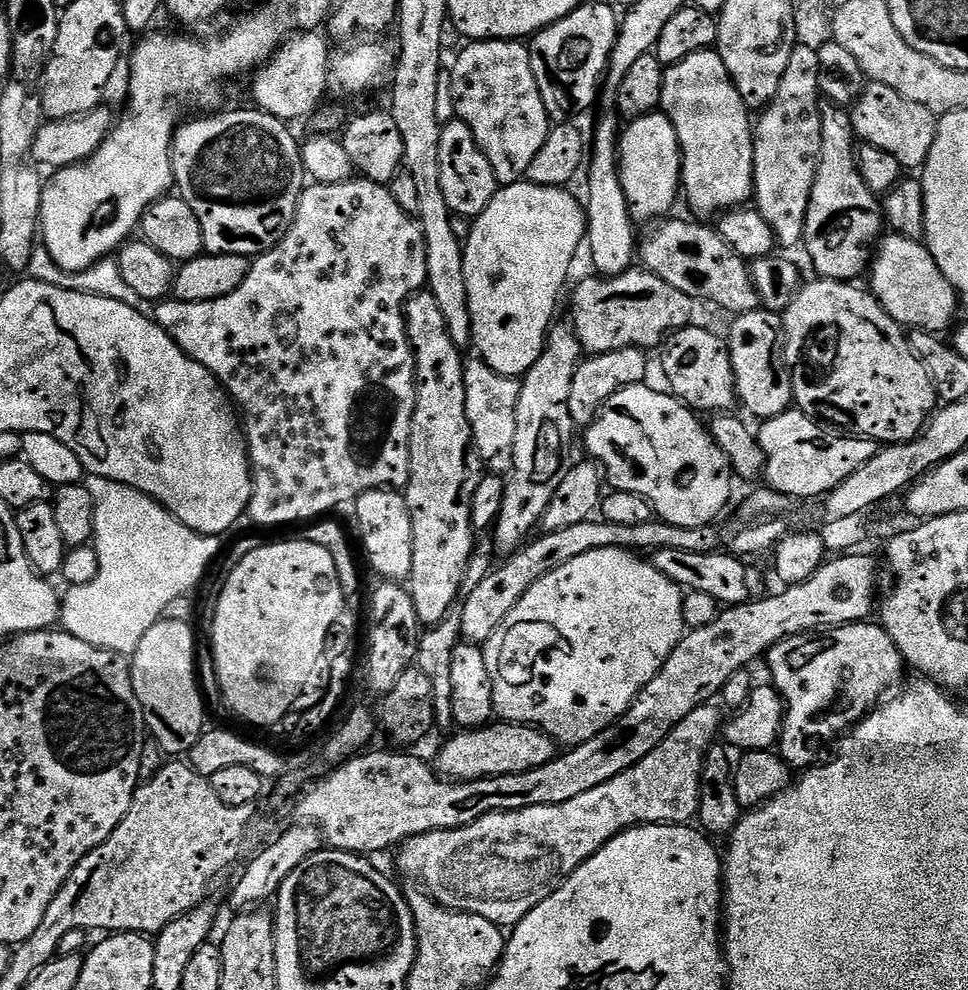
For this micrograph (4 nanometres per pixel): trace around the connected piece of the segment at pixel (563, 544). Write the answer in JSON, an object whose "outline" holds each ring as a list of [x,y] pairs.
{"outline":[[[589,518],[586,522],[578,522],[578,526],[566,526],[566,530],[544,532],[540,537],[529,539],[524,547],[507,557],[505,564],[497,563],[482,583],[468,596],[463,597],[459,605],[462,610],[462,640],[466,644],[487,644],[488,640],[506,622],[506,614],[522,602],[522,594],[538,582],[550,570],[558,570],[558,566],[566,566],[578,554],[590,554],[590,550],[603,548],[627,548],[640,552],[656,551],[659,548],[670,550],[690,550],[691,552],[715,552],[721,547],[720,532],[716,526],[702,528],[683,528],[668,524],[665,520],[654,518],[650,522],[642,522],[642,526],[618,526],[603,518]]]}

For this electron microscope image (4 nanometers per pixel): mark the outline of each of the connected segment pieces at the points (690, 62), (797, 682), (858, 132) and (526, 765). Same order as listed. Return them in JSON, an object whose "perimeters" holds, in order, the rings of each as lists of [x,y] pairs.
{"perimeters":[[[[705,50],[698,54],[690,54],[690,58],[671,65],[664,74],[660,102],[664,115],[670,118],[678,134],[682,157],[680,162],[682,192],[685,197],[688,195],[688,204],[697,212],[695,215],[700,218],[712,215],[715,217],[717,214],[747,205],[753,199],[754,120],[748,117],[751,116],[750,110],[742,102],[719,51]]],[[[870,623],[803,632],[778,642],[766,653],[768,672],[772,675],[770,683],[784,699],[784,725],[780,727],[778,755],[787,762],[789,769],[813,767],[814,760],[808,757],[808,736],[833,741],[843,737],[881,703],[887,688],[899,682],[906,661],[887,630],[879,623]]],[[[868,82],[855,104],[851,105],[850,113],[855,135],[863,143],[878,146],[878,150],[898,158],[901,169],[923,169],[930,146],[934,146],[938,123],[938,117],[926,110],[926,106],[918,106],[918,102],[910,102],[910,98],[902,98],[902,94],[890,90],[890,86]]],[[[493,722],[483,728],[460,730],[455,733],[453,740],[444,744],[440,752],[438,768],[445,777],[454,780],[481,780],[487,776],[505,776],[506,774],[522,774],[526,770],[538,770],[538,766],[546,766],[558,755],[558,745],[551,736],[526,724],[510,724]]]]}

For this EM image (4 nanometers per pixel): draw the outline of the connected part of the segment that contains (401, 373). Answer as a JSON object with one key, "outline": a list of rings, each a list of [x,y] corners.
{"outline":[[[353,178],[346,182],[338,182],[337,184],[318,184],[309,183],[304,189],[304,193],[300,196],[298,202],[298,210],[294,222],[290,226],[290,230],[284,237],[275,244],[268,252],[263,252],[261,256],[255,257],[251,261],[246,278],[242,282],[242,286],[238,286],[238,290],[234,290],[234,294],[226,294],[217,300],[210,302],[185,302],[175,298],[161,300],[155,305],[154,319],[156,324],[166,330],[166,334],[170,338],[174,338],[174,342],[183,350],[190,358],[194,358],[202,366],[206,366],[206,370],[210,370],[210,374],[214,374],[216,381],[223,386],[224,391],[234,401],[235,407],[238,409],[239,415],[242,417],[242,436],[248,446],[248,462],[252,466],[252,497],[248,503],[247,515],[252,516],[252,520],[256,524],[296,524],[299,520],[303,522],[312,522],[317,518],[323,517],[325,514],[332,514],[335,508],[340,508],[343,504],[351,505],[363,492],[369,492],[375,488],[390,488],[393,490],[403,490],[408,486],[410,478],[410,422],[414,418],[414,406],[416,405],[416,363],[414,362],[414,354],[412,347],[408,341],[408,331],[406,330],[406,322],[404,321],[404,304],[415,292],[421,291],[427,285],[428,275],[426,274],[426,246],[424,245],[424,235],[420,229],[419,223],[409,213],[402,210],[402,206],[398,206],[398,202],[394,202],[394,194],[391,187],[376,184],[373,180],[365,180],[363,178]]]}

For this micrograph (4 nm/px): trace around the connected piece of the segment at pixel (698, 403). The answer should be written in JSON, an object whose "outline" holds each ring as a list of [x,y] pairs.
{"outline":[[[689,326],[671,333],[662,345],[664,353],[660,364],[671,395],[687,404],[697,414],[719,414],[732,412],[737,407],[736,383],[728,341],[723,335],[711,332],[708,328]]]}

